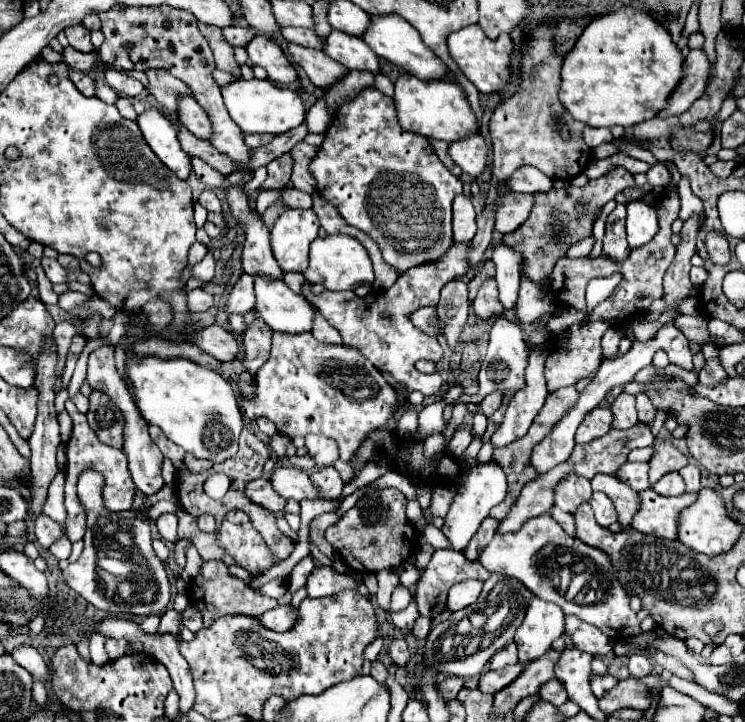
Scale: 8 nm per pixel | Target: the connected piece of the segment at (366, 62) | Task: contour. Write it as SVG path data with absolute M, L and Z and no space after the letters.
M332 29L332 33L326 37L324 53L350 69L370 71L372 75L382 71L378 55L374 55L374 51L362 39L346 35L338 29Z

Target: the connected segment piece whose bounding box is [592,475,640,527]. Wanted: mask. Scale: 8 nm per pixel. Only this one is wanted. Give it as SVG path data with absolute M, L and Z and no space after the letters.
M596 475L592 479L592 489L606 493L618 511L620 523L624 527L630 527L632 517L638 513L638 507L640 507L638 491L626 487L626 483L622 483L618 477L612 477L612 475Z

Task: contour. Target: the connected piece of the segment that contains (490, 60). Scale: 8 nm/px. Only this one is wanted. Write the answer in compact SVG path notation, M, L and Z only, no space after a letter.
M470 25L462 31L456 31L448 37L448 49L450 55L454 57L454 61L460 65L460 69L464 71L464 75L476 85L476 89L480 93L496 93L502 91L504 85L510 81L510 65L512 65L512 51L514 41L510 35L500 35L496 41L486 37L484 31L478 25Z

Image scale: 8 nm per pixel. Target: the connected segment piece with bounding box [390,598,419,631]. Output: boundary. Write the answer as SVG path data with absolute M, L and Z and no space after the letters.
M412 598L410 604L406 609L399 612L390 612L390 616L393 624L399 628L403 629L407 627L407 630L411 630L413 627L413 622L416 620L416 617L419 617L419 611L416 606L415 599Z

